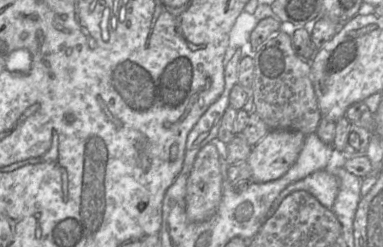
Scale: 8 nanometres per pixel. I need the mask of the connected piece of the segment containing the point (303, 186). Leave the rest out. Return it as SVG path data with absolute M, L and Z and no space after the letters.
M318 170L304 179L288 185L276 198L271 210L272 215L282 200L290 193L303 190L313 195L324 207L331 209L339 192L338 179L326 170Z

